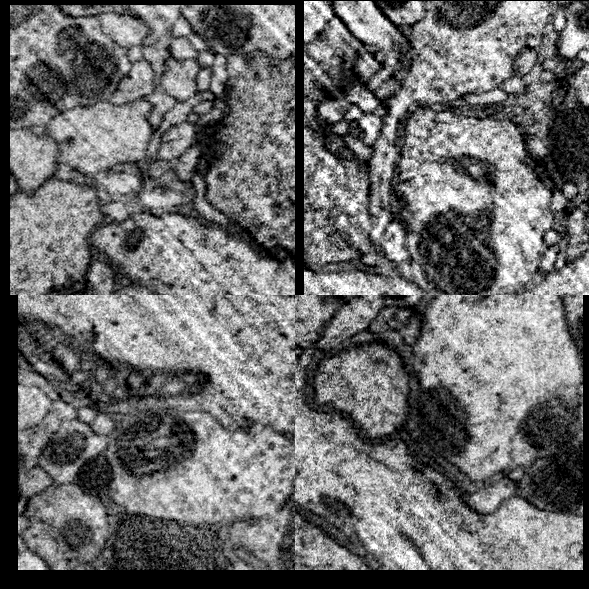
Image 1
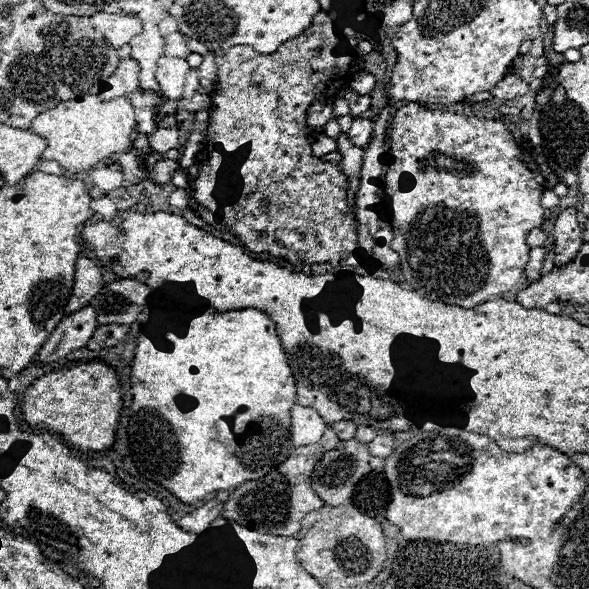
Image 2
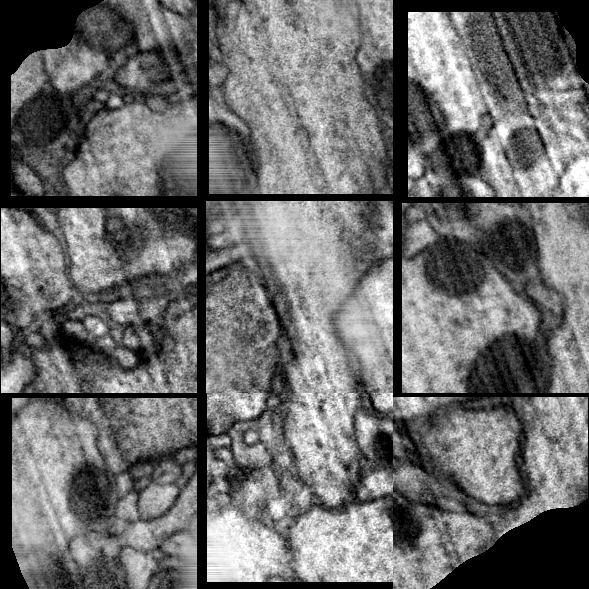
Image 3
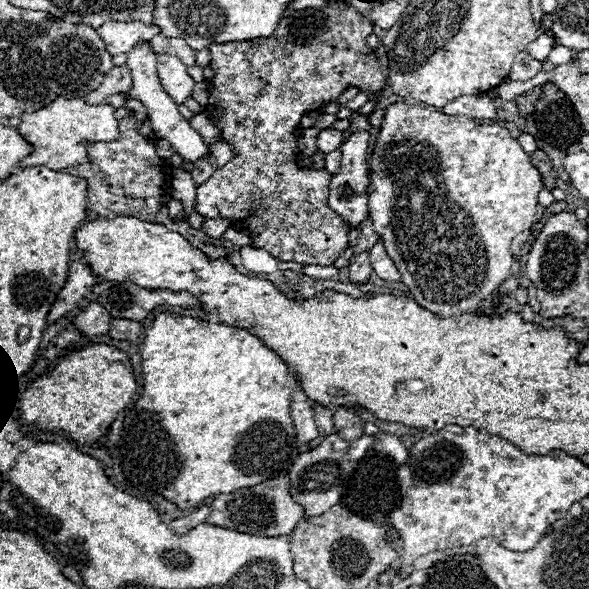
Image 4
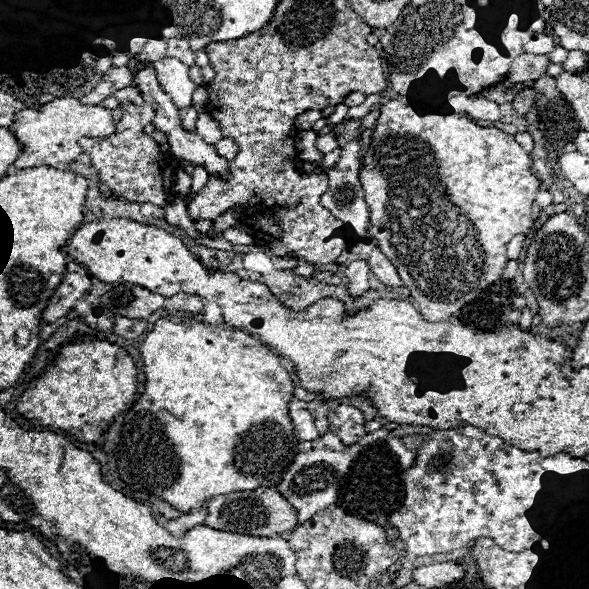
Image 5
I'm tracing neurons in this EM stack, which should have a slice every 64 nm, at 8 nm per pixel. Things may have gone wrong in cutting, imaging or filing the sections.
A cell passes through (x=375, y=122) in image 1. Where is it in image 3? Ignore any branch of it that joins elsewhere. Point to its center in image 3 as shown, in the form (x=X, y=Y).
(x=126, y=311)

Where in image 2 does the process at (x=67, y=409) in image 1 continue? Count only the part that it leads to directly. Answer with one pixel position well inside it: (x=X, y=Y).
(x=346, y=430)

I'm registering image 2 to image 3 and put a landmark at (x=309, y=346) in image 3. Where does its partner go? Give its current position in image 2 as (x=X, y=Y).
(x=249, y=280)

